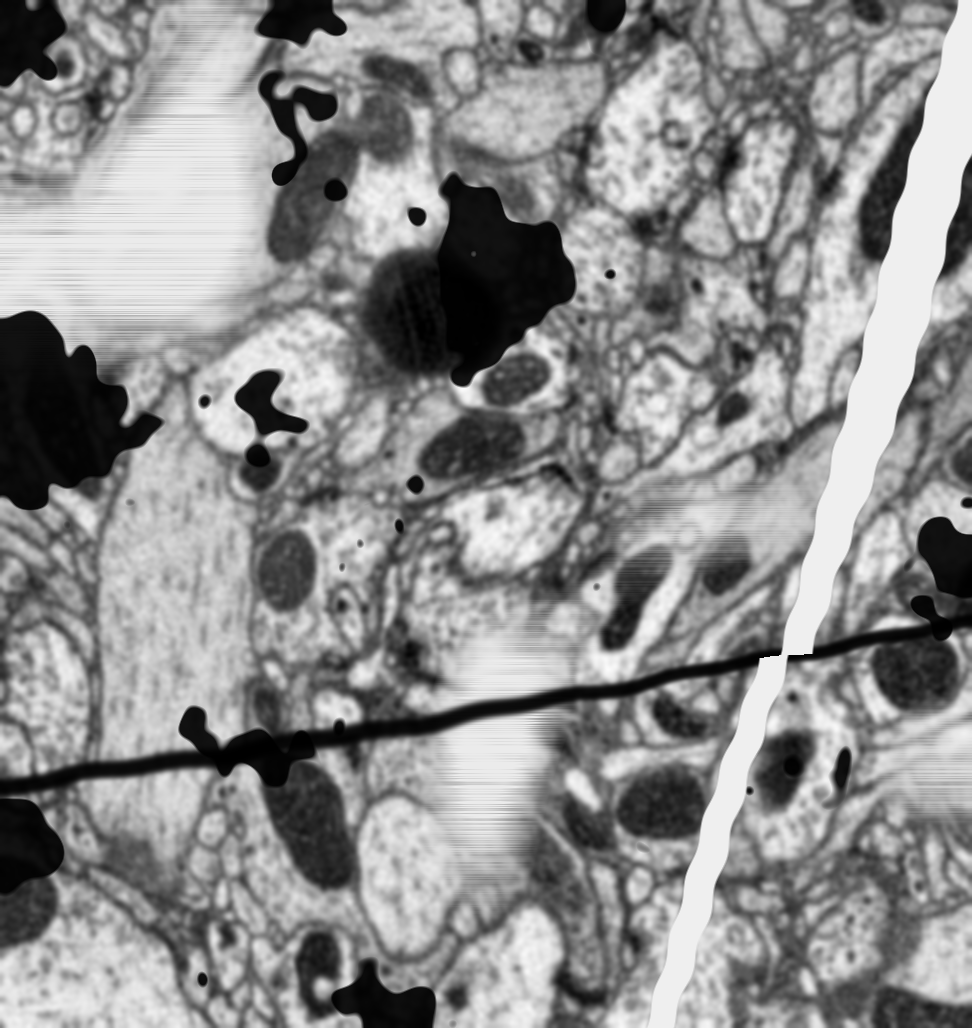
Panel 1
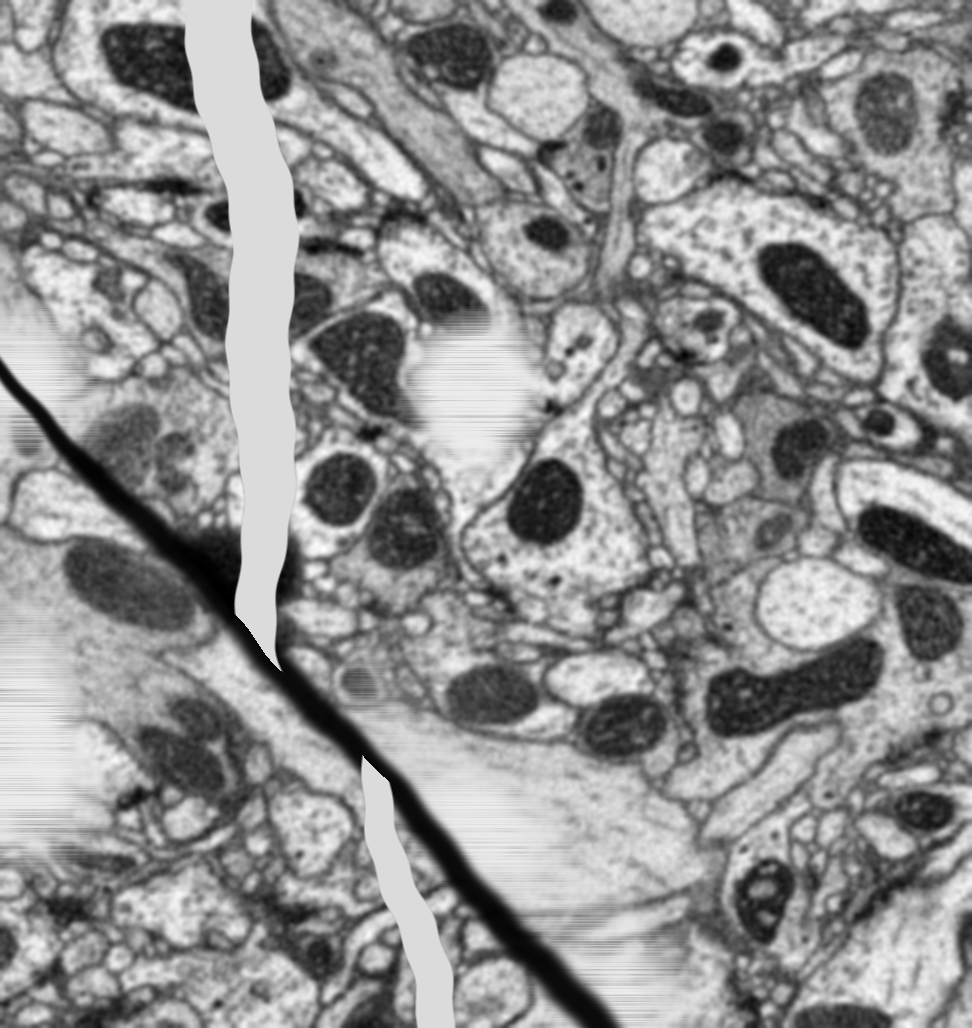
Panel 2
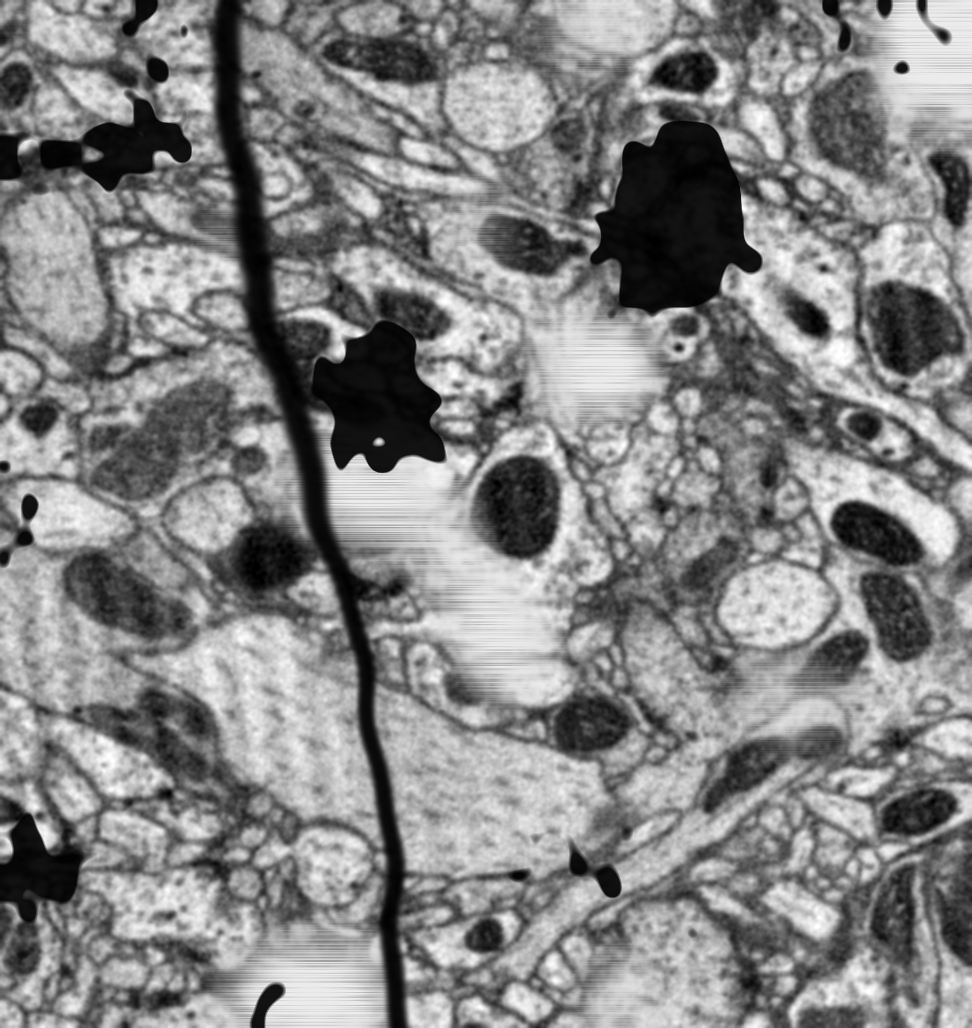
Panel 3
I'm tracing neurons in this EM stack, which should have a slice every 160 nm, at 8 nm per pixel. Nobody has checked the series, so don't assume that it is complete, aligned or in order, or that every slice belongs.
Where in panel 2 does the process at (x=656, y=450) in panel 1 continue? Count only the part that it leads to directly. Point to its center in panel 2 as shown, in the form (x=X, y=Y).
(x=373, y=352)

